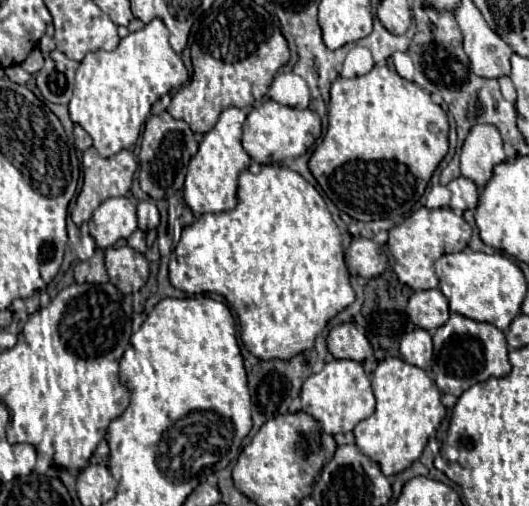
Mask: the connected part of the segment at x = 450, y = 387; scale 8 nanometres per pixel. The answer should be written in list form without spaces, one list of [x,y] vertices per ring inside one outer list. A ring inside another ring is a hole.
[[[452,312],[450,320],[434,332],[434,380],[442,392],[460,396],[470,386],[488,380],[490,376],[506,376],[510,372],[508,344],[502,330],[494,324],[474,322],[462,314]]]

